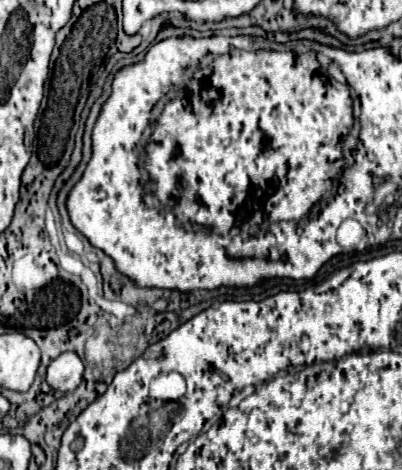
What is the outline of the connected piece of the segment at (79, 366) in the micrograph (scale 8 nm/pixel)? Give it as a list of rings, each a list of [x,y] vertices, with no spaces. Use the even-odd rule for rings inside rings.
[[[62,352],[56,360],[50,362],[46,370],[46,382],[60,392],[74,390],[82,380],[84,364],[74,352]]]

